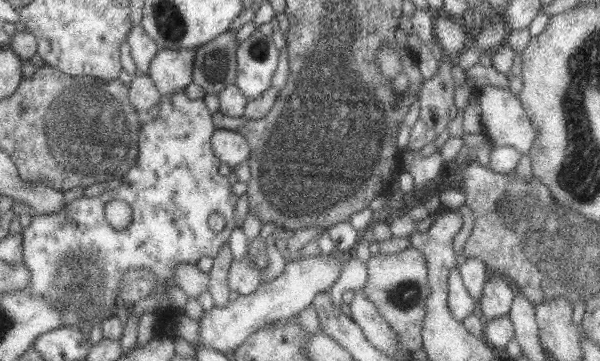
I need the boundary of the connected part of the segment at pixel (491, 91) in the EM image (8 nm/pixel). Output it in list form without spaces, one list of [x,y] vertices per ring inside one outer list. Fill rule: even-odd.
[[[488,86],[488,102],[486,96],[479,98],[484,98],[482,128],[486,128],[495,146],[512,146],[522,154],[528,153],[536,138],[536,127],[528,119],[521,100],[498,86]]]

